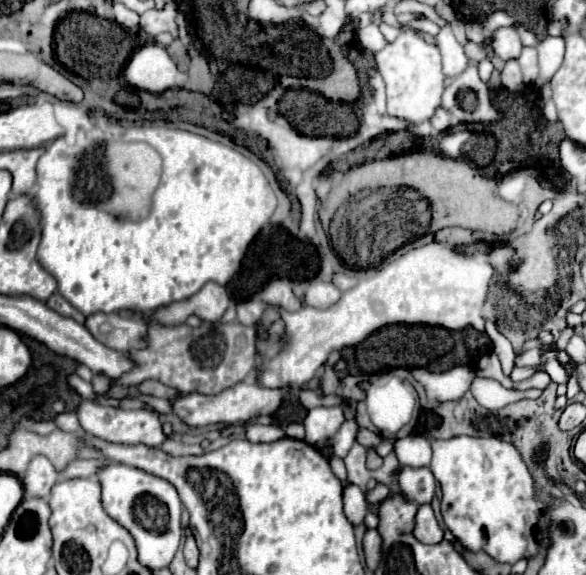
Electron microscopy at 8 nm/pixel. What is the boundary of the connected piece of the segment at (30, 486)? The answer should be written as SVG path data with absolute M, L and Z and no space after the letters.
M36 455L28 463L28 469L26 469L24 479L22 479L24 497L48 499L50 489L54 487L56 481L58 481L58 471L54 469L54 465L44 455Z

